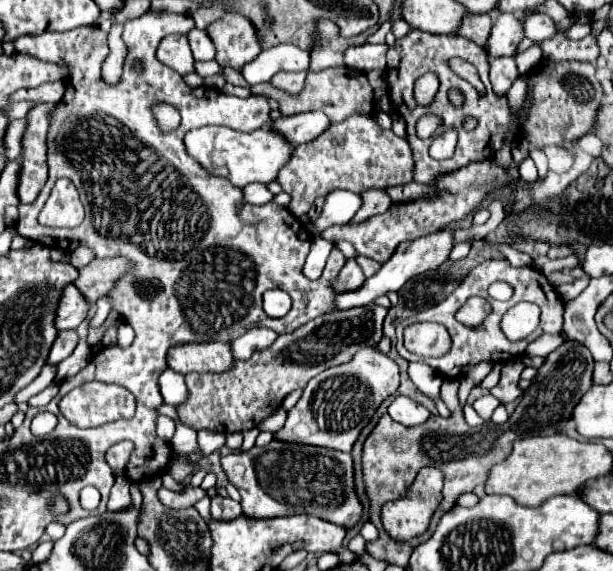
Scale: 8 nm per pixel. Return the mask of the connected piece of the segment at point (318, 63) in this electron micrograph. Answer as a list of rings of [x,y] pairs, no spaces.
[[[319,22],[319,42],[315,50],[311,50],[311,70],[325,70],[331,66],[345,66],[345,50],[349,46],[361,46],[367,42],[367,38],[379,28],[379,24],[371,30],[365,30],[363,34],[355,38],[341,38],[339,30],[333,22]]]

